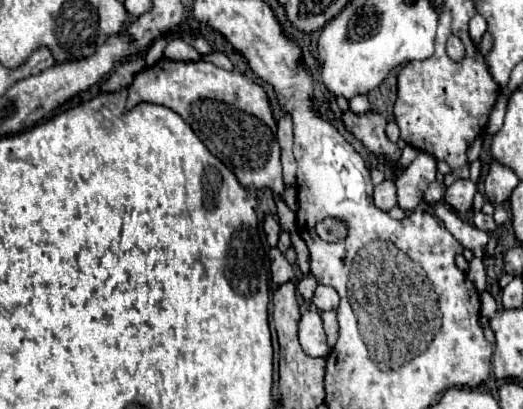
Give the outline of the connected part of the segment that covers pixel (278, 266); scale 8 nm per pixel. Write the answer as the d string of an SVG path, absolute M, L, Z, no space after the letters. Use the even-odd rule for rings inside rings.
M277 247L269 249L269 257L271 257L271 277L273 277L275 285L283 285L289 279L293 279L293 269Z

